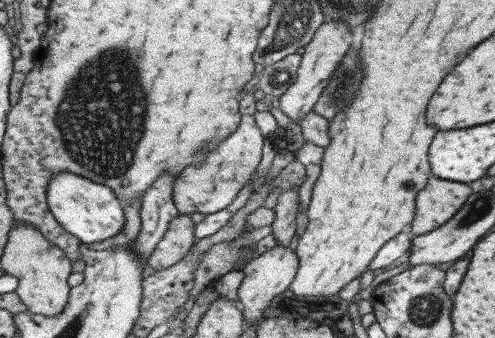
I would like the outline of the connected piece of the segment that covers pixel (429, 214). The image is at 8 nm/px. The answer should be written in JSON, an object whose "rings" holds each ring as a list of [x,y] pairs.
{"rings":[[[432,175],[416,195],[416,210],[411,222],[413,235],[432,232],[437,226],[449,221],[472,193],[470,184]]]}

